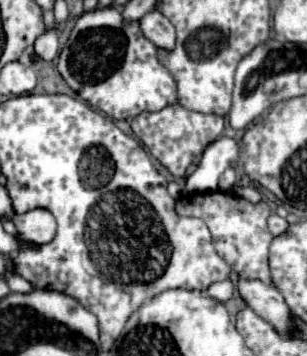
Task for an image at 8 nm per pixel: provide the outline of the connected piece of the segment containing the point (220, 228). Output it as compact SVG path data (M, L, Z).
M206 192L194 196L182 196L176 202L176 212L180 216L194 216L206 222L212 232L212 240L220 242L220 252L226 252L226 262L230 268L242 278L258 278L264 284L272 284L270 266L268 266L268 246L272 242L272 234L268 232L266 220L270 216L270 204L258 202L250 204L234 192Z

